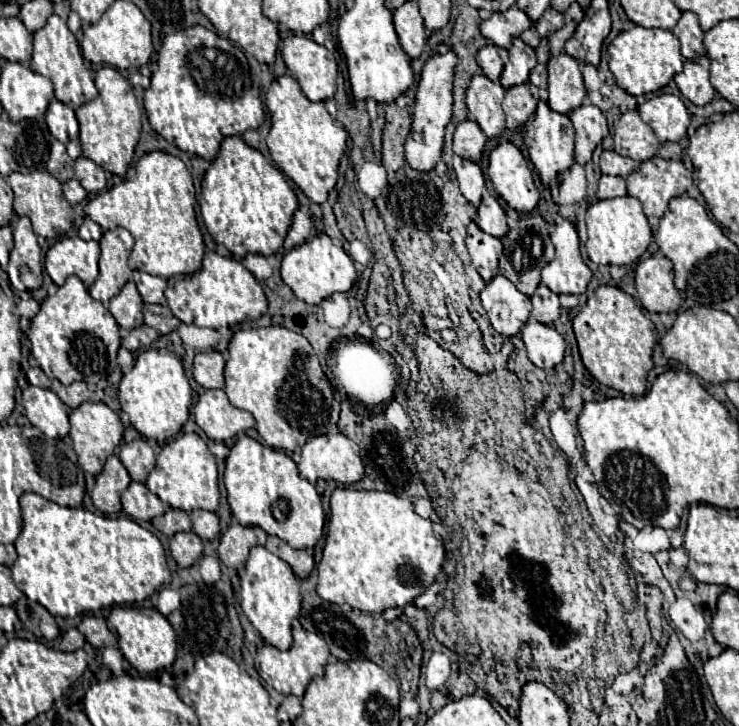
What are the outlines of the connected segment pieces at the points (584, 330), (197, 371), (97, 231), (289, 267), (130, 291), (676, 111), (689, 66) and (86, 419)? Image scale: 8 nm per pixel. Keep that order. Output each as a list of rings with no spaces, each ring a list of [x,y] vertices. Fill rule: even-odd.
[[[599,287],[573,319],[579,353],[585,369],[605,387],[625,395],[643,395],[647,373],[653,369],[651,353],[657,341],[655,325],[647,319],[631,295],[619,287]]]
[[[217,351],[197,353],[193,377],[205,389],[223,389],[225,387],[223,367],[225,367],[225,359],[221,357],[221,353]]]
[[[86,218],[84,223],[78,230],[79,236],[85,240],[95,240],[99,241],[99,237],[103,235],[103,230],[101,227],[97,227],[97,224],[91,221],[89,218]]]
[[[319,233],[307,243],[293,247],[281,261],[281,277],[293,289],[293,293],[309,305],[319,305],[333,293],[347,293],[357,277],[351,257],[329,235]]]
[[[133,281],[125,283],[121,293],[111,299],[109,311],[115,317],[117,325],[123,329],[135,329],[135,327],[143,325],[143,313],[141,313],[143,311],[143,299],[141,299]]]
[[[657,95],[637,107],[641,119],[653,127],[661,143],[681,141],[687,135],[691,115],[677,95]]]
[[[697,57],[693,61],[685,61],[683,71],[675,75],[675,85],[691,103],[707,105],[715,97],[715,89],[709,83],[709,59]]]
[[[83,403],[81,407],[77,407],[77,409],[71,411],[69,421],[71,421],[69,439],[71,439],[73,449],[77,453],[79,465],[87,473],[99,475],[101,469],[103,469],[103,465],[105,465],[105,459],[109,455],[113,455],[115,449],[123,441],[123,423],[121,423],[121,419],[105,403]]]

